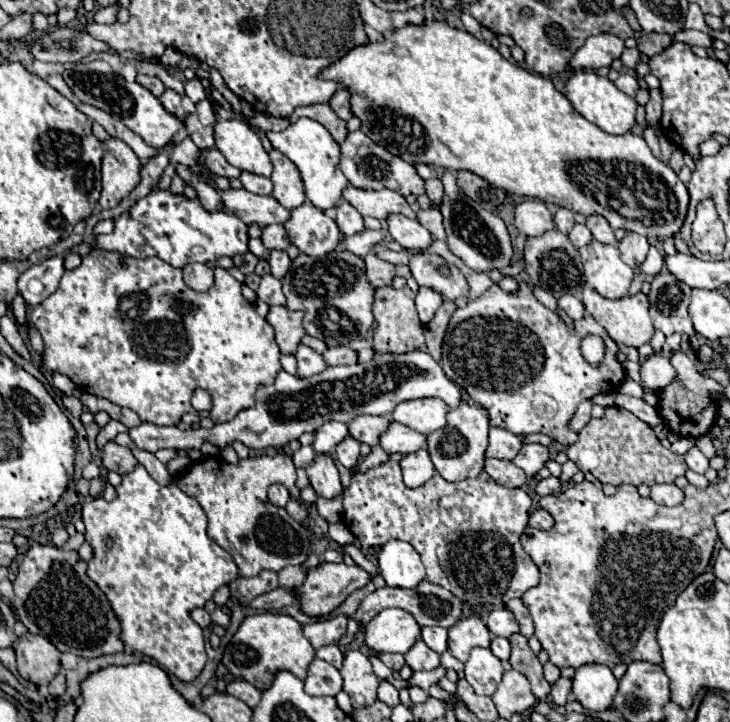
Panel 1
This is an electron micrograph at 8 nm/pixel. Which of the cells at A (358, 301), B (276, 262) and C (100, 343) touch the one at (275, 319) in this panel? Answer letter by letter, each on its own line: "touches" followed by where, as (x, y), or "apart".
A: touches (302, 317)
B: apart
C: touches (274, 335)

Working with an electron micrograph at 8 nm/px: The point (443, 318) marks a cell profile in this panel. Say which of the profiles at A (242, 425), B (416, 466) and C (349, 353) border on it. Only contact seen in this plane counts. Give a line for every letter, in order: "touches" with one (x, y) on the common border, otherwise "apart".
A: touches (431, 354)
B: apart
C: apart

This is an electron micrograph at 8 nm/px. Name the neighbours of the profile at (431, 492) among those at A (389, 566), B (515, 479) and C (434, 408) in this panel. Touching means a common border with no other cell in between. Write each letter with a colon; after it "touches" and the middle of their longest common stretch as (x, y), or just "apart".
A: touches (413, 549)
B: touches (500, 483)
C: apart

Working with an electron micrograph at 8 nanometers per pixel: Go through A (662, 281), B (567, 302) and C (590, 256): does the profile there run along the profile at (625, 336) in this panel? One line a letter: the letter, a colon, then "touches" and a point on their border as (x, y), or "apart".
A: touches (649, 312)
B: touches (582, 305)
C: touches (603, 296)

